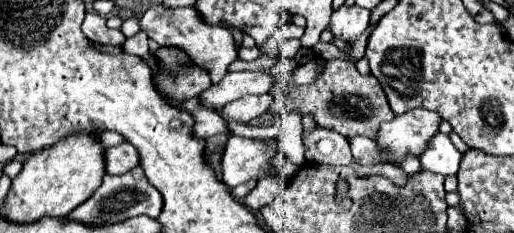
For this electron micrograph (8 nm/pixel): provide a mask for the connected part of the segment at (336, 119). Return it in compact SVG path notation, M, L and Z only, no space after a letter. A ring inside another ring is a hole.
M323 61L313 83L299 87L287 81L277 81L269 89L269 93L273 95L273 107L269 109L273 121L283 113L295 111L299 115L311 115L319 127L333 129L345 137L363 135L369 139L377 139L381 123L395 119L395 113L391 111L379 81L373 75L361 75L355 63L349 61Z

